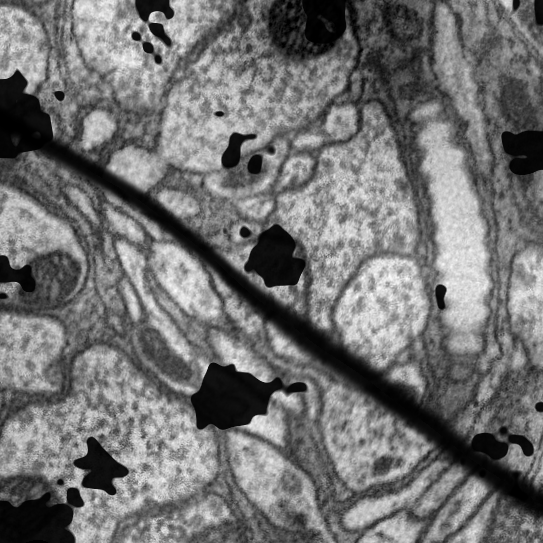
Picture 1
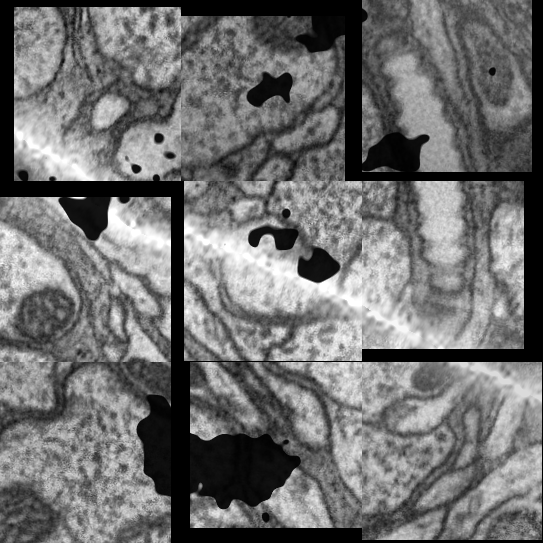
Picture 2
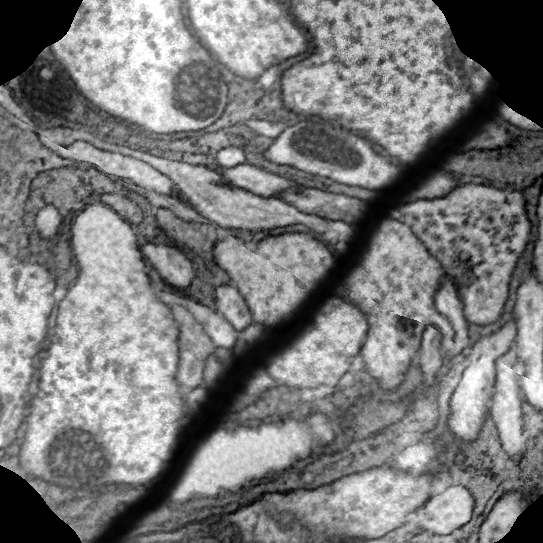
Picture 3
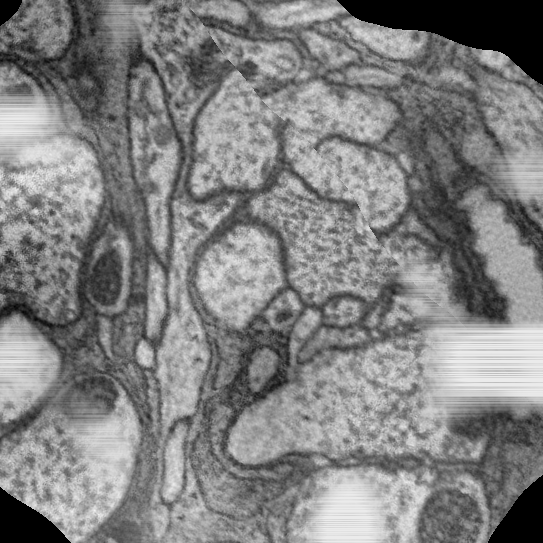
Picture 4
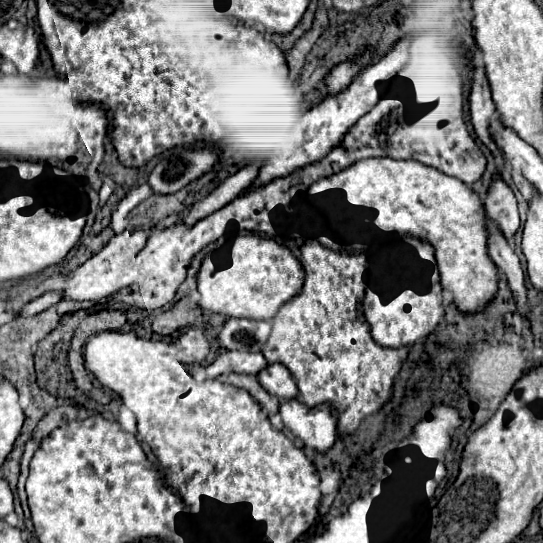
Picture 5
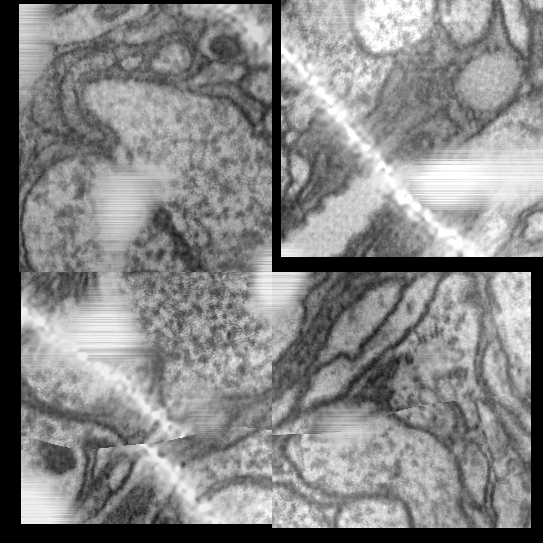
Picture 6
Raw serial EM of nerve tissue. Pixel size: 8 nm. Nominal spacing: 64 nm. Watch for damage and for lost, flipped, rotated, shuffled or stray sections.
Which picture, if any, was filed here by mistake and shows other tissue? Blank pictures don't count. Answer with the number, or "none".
none

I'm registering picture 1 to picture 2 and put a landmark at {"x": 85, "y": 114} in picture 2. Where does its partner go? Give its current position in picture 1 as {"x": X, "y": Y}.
{"x": 68, "y": 134}

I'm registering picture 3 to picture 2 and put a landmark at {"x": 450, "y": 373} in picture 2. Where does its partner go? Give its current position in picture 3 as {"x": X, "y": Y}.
{"x": 412, "y": 334}

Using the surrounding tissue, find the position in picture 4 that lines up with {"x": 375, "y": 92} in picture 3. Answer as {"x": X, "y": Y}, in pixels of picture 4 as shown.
{"x": 39, "y": 242}

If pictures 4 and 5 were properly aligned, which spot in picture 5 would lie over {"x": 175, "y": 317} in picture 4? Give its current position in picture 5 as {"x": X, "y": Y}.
{"x": 182, "y": 249}

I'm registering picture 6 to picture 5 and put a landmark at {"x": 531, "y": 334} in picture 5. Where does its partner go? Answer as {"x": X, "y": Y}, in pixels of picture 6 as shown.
{"x": 521, "y": 43}

